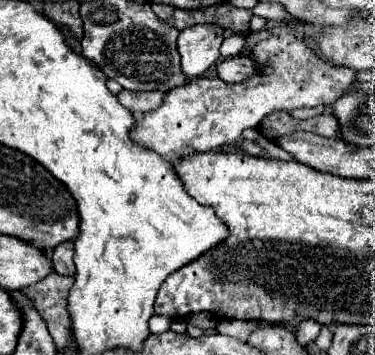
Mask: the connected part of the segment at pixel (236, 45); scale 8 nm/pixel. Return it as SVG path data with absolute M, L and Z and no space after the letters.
M230 35L230 37L226 37L224 43L222 43L222 47L220 47L222 57L234 57L234 55L238 55L238 53L242 51L244 43L246 43L246 41L244 41L244 37L240 37L240 35Z

